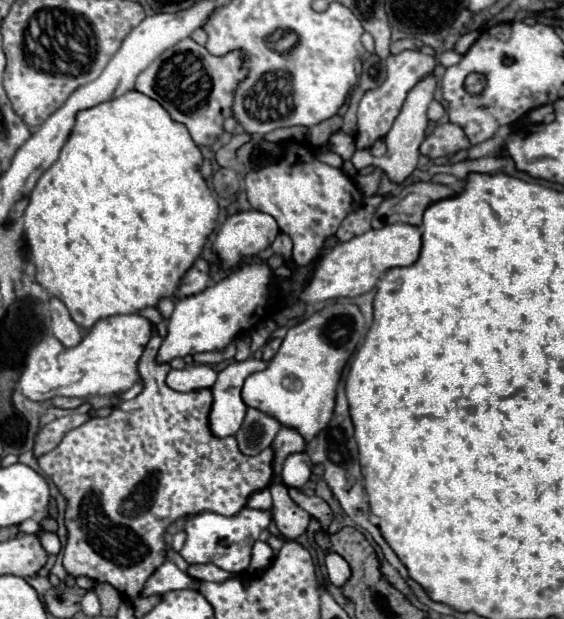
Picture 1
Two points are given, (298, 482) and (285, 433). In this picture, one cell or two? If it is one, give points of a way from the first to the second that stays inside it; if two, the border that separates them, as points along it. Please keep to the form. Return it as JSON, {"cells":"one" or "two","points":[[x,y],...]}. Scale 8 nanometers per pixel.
{"cells":"two","points":[[283,483],[281,473],[284,462],[287,460],[287,457],[295,453],[308,451]]}

